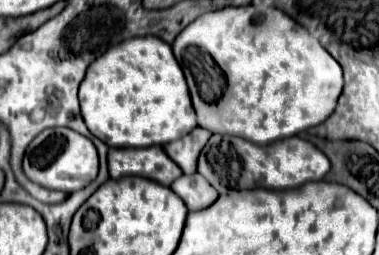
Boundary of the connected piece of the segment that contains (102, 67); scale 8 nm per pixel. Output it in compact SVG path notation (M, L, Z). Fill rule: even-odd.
M154 36L130 38L108 48L88 66L78 96L88 130L108 146L164 146L198 126L182 68L172 48Z

